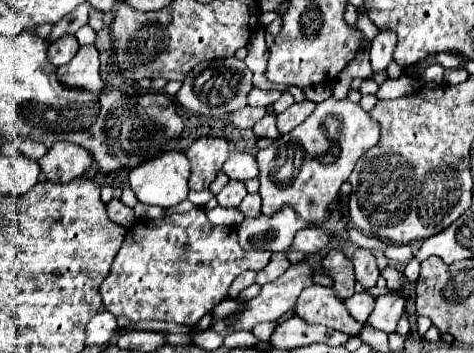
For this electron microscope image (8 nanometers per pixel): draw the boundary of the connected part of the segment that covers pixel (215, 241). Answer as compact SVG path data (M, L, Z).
M200 208L184 214L172 214L156 220L136 222L110 268L110 276L102 282L100 294L104 306L114 316L126 316L132 324L142 320L166 320L180 324L196 324L216 304L226 298L226 292L236 276L246 270L262 270L270 262L270 250L242 250L234 226L214 226Z

